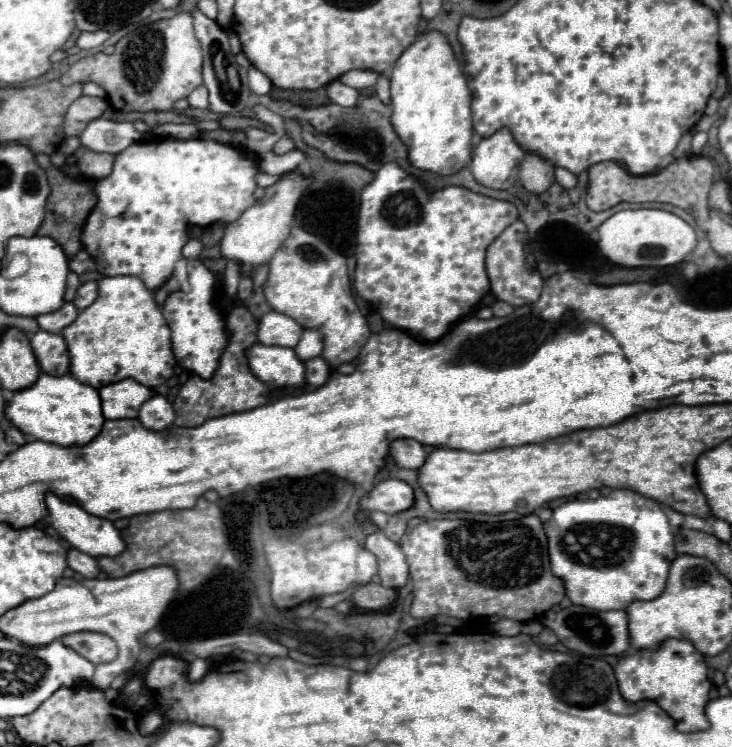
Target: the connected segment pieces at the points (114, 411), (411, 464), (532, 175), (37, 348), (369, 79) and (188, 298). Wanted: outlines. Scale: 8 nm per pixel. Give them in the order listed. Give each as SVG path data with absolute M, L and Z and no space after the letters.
M120 380L98 388L102 402L102 416L108 420L116 418L136 418L140 402L150 398L154 392L146 386L140 386L136 380Z
M398 438L392 440L390 444L390 456L394 458L394 462L400 468L410 468L410 470L418 470L424 464L424 458L428 456L426 448L410 438Z
M528 154L524 158L524 162L520 164L520 172L518 172L520 184L534 194L542 194L546 192L552 182L554 182L554 168L548 166L548 162L544 162L540 156L536 154Z
M38 330L30 338L32 352L42 372L46 374L66 374L68 372L68 348L60 334Z
M350 70L346 74L342 74L338 78L342 84L356 88L356 90L364 90L364 88L372 88L378 80L378 74L372 70Z
M188 260L188 282L190 290L170 294L162 310L172 332L172 350L176 362L190 372L200 374L200 378L208 378L208 374L216 370L216 354L224 350L224 330L220 330L220 322L224 322L224 318L212 304L216 278L200 260Z

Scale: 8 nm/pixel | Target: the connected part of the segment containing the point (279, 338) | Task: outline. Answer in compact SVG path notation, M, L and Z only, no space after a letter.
M266 312L260 320L258 320L258 340L262 344L274 344L274 346L286 346L286 348L294 348L296 342L300 340L302 334L302 326L280 314L280 312Z

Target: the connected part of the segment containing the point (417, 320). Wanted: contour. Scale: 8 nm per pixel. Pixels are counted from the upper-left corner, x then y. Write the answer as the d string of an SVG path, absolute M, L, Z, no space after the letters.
M394 162L382 166L374 180L362 190L356 234L356 272L353 289L356 296L370 302L392 328L404 330L422 342L436 342L452 324L468 316L472 308L488 294L490 280L484 266L486 248L502 234L506 226L518 220L512 202L492 200L460 186L448 186L438 192L426 192L424 186Z

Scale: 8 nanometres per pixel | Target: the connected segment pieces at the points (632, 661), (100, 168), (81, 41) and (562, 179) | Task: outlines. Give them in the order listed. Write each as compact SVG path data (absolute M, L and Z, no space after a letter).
M664 642L660 650L640 650L636 654L628 654L618 660L614 666L614 674L618 680L620 694L628 698L628 702L638 702L640 698L652 698L668 710L668 714L676 714L676 718L684 718L684 726L680 730L704 730L708 722L704 722L704 702L710 698L712 684L706 678L706 662L702 654L696 654L694 646L688 642Z
M80 146L72 156L76 158L76 166L80 168L80 172L90 180L106 178L112 172L112 154L98 154Z
M96 30L96 32L82 32L76 44L78 44L82 50L92 50L92 48L102 46L102 44L108 40L108 36L110 36L110 34L108 34L108 32L104 32L104 30Z
M556 168L556 182L564 188L572 188L576 186L576 176L564 168Z

